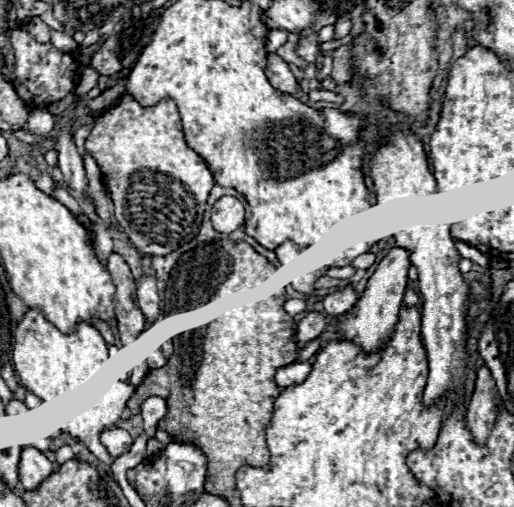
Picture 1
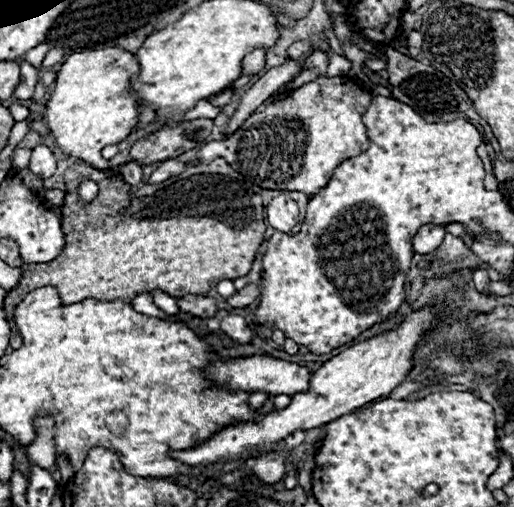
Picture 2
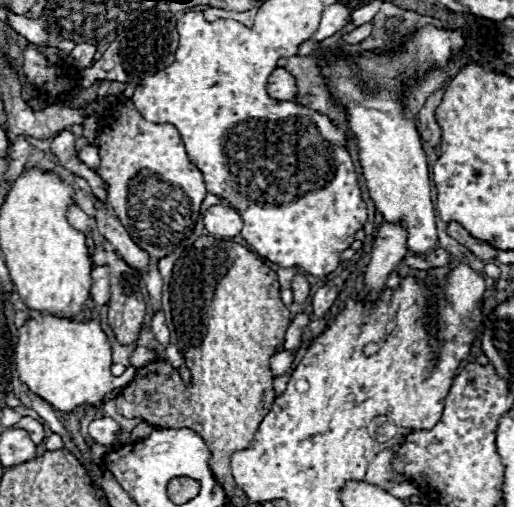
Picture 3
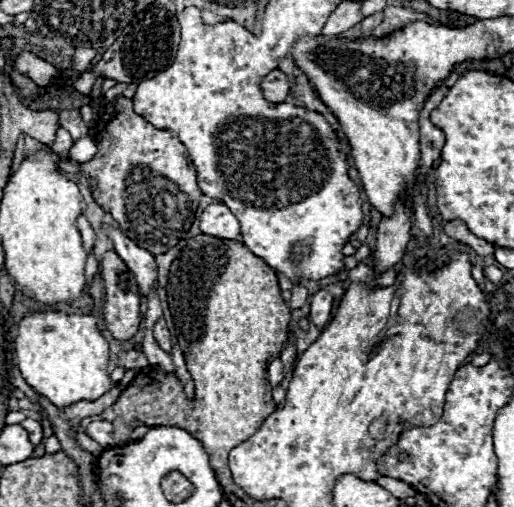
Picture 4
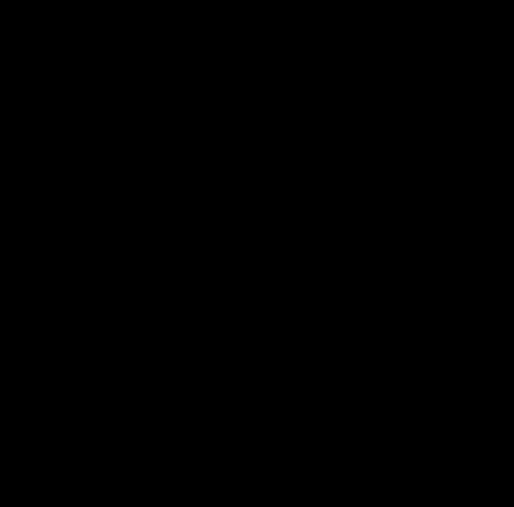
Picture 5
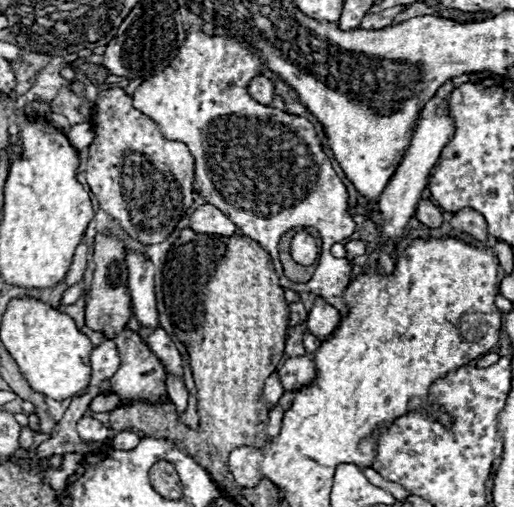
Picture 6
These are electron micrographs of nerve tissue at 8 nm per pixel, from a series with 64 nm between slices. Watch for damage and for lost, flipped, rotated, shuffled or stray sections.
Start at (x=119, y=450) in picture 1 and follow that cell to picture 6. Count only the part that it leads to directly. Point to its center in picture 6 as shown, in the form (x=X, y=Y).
(x=91, y=429)

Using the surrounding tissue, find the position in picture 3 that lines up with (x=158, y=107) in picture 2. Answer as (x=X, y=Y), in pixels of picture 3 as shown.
(x=92, y=309)

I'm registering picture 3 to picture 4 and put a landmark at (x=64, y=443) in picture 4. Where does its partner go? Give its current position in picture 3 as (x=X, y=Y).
(x=64, y=443)

